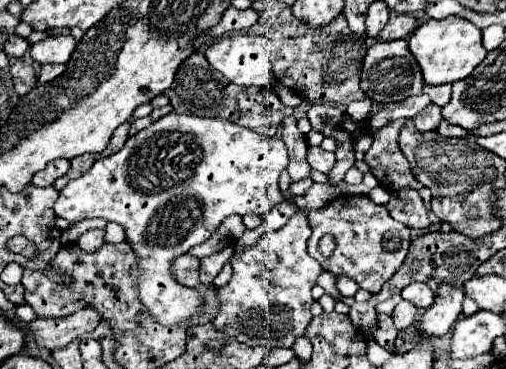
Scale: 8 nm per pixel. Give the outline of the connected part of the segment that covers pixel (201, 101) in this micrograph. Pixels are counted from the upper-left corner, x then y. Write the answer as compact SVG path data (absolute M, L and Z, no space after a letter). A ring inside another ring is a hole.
M195 50L177 70L175 82L165 92L165 96L171 100L171 106L177 114L195 114L195 116L219 116L229 118L231 122L237 122L241 126L247 126L255 130L261 136L275 136L281 120L291 114L293 110L283 106L279 96L269 88L243 88L231 84L221 72L211 68L211 64L205 60L203 50Z

